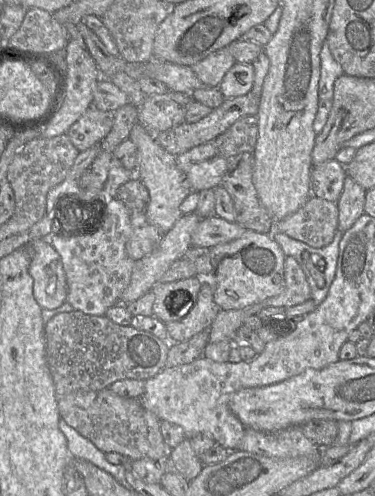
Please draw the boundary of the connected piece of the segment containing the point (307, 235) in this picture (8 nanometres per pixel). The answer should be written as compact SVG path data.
M310 196L295 213L273 222L273 233L283 233L314 248L328 246L338 229L337 202Z

